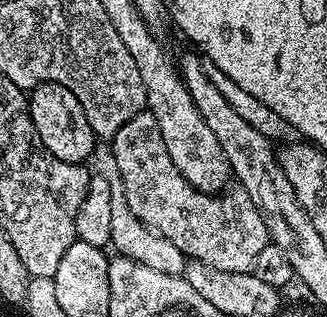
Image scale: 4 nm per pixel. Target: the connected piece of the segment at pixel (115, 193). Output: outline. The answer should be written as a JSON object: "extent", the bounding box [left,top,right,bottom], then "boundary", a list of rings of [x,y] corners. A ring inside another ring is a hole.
{"extent":[92,143,188,275],"boundary":[[[99,143],[93,150],[92,168],[95,175],[106,180],[110,189],[110,238],[115,253],[123,258],[132,259],[135,262],[145,264],[148,268],[158,268],[170,275],[183,275],[185,264],[188,259],[180,248],[175,247],[170,240],[159,234],[153,227],[142,224],[138,216],[130,211],[126,201],[125,185],[122,183],[122,174],[118,169],[117,158],[113,154],[111,145]]]}

